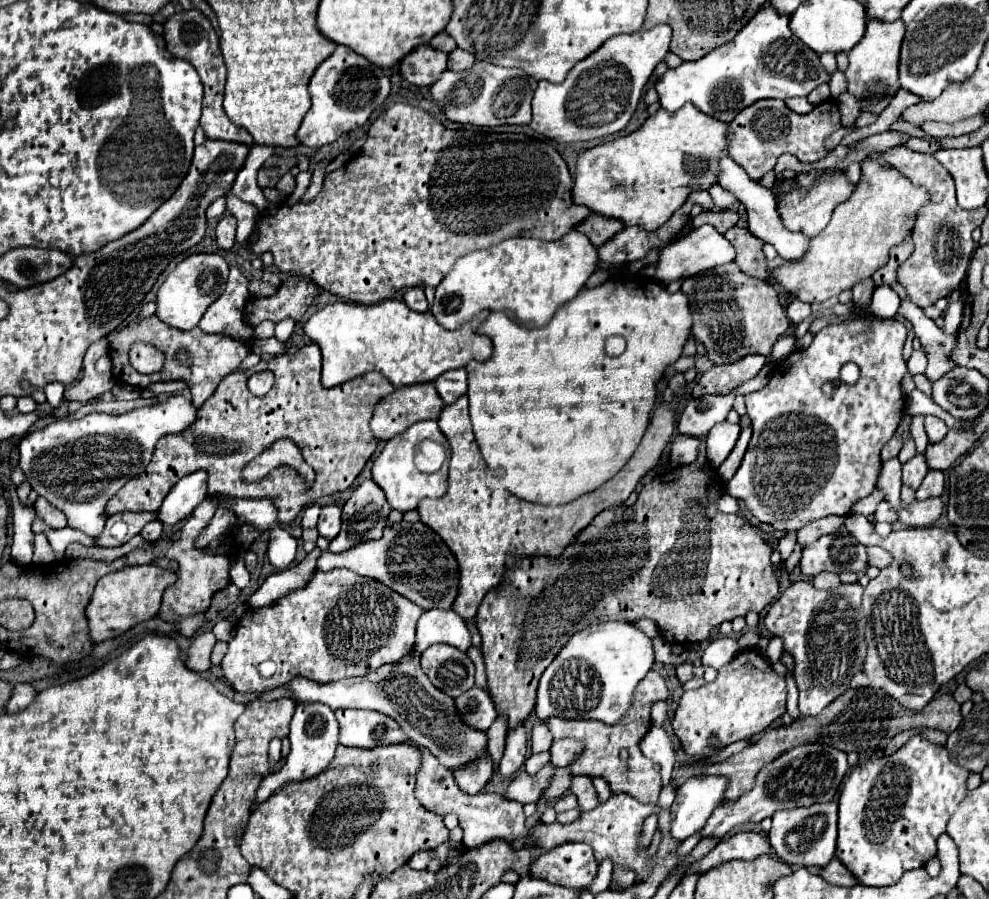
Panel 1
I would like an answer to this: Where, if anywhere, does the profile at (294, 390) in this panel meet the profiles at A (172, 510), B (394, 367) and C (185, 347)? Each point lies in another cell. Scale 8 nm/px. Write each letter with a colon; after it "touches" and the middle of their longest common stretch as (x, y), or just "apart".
A: touches (185, 476)
B: touches (351, 378)
C: touches (216, 387)

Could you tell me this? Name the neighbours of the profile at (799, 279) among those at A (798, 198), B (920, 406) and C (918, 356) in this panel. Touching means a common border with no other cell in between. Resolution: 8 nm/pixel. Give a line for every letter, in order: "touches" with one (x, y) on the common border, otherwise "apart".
A: touches (832, 212)
B: apart
C: apart

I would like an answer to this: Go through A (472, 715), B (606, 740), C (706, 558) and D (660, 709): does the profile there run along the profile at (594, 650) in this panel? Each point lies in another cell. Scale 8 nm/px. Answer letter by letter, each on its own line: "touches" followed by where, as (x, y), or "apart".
A: apart
B: touches (601, 720)
C: touches (566, 643)
D: apart

